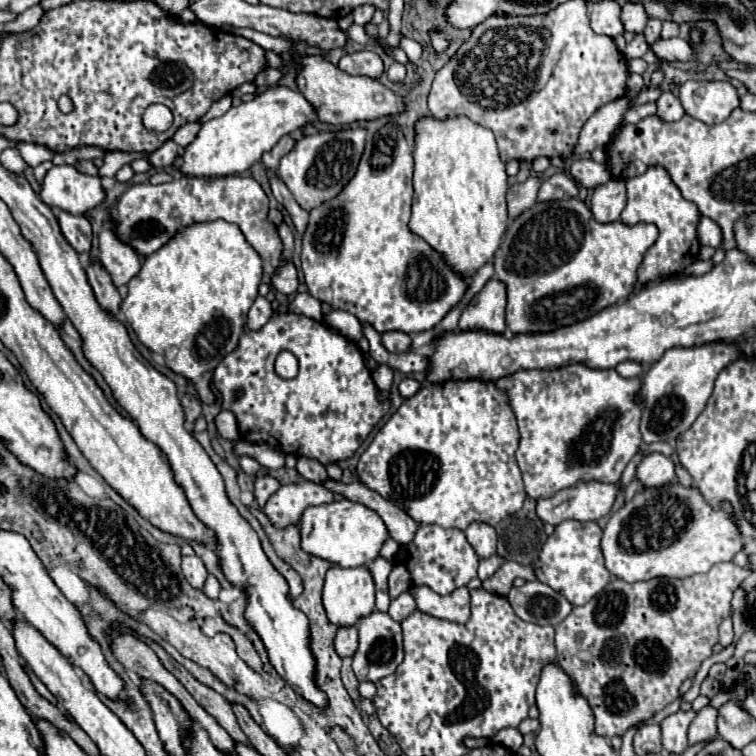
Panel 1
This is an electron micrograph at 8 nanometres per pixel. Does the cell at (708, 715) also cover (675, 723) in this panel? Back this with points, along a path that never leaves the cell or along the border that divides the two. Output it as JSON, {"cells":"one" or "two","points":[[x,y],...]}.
{"cells":"two","points":[[689,747],[687,737],[688,728],[690,727],[690,724],[692,723],[692,720],[696,717],[697,713]]}

